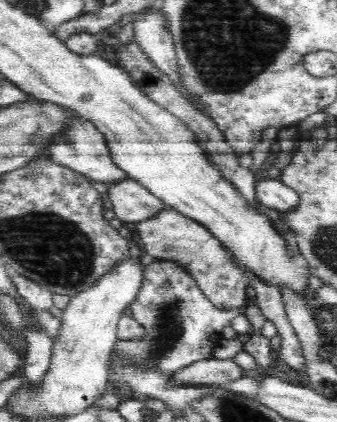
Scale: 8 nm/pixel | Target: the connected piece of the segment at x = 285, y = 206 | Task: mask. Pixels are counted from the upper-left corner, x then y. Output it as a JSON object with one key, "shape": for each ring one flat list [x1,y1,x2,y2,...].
{"shape":[[271,177,261,179,256,183,256,199,280,214,293,211,300,203,300,196,295,189]]}

